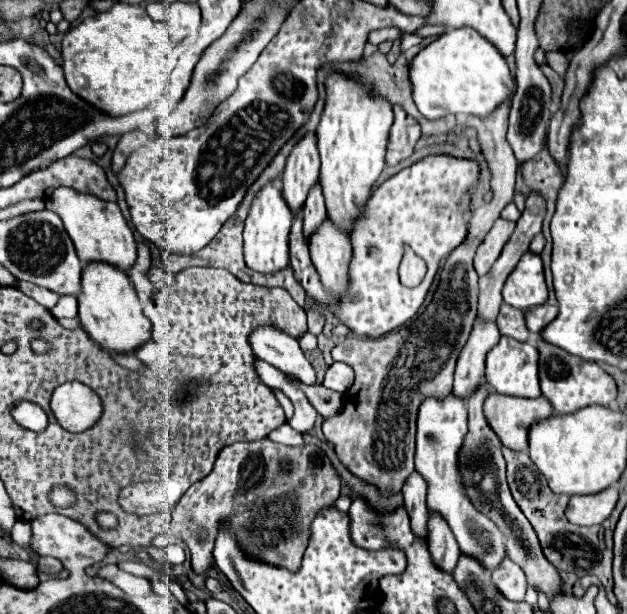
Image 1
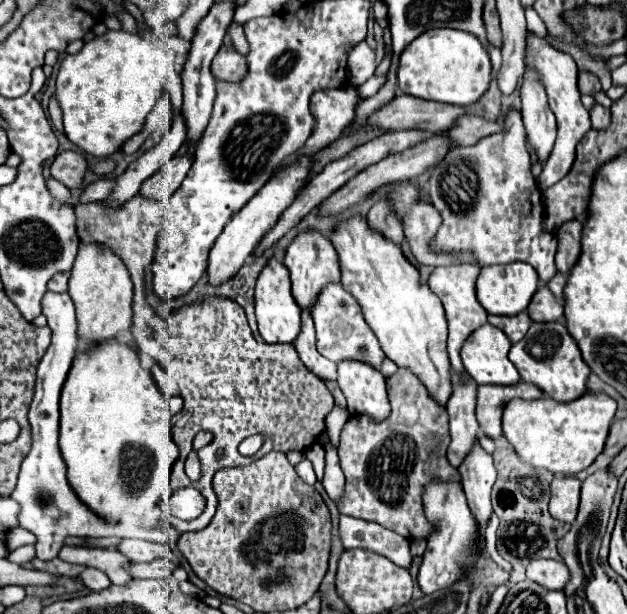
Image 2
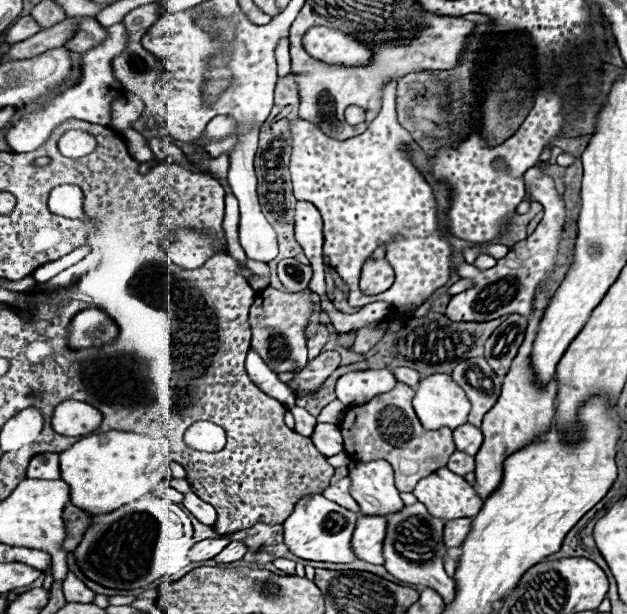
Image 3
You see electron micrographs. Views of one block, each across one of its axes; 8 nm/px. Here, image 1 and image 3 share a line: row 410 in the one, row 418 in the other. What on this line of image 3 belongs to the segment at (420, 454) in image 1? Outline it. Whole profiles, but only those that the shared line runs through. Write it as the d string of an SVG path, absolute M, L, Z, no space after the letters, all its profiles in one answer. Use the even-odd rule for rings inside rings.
M448 374L422 378L412 404L426 430L438 430L444 426L454 430L468 422L470 402L464 390Z

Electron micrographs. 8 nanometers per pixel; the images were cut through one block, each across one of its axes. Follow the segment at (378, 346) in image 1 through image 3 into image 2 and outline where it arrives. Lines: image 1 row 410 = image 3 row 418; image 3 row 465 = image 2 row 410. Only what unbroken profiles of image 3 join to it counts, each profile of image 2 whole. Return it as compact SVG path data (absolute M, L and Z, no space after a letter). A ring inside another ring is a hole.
M398 368L396 374L388 376L386 388L388 388L388 398L392 406L392 412L386 420L376 422L368 414L354 414L348 418L348 422L340 432L338 456L340 456L340 466L346 474L346 486L344 486L342 498L338 500L338 510L340 514L352 516L352 518L378 522L384 528L394 530L408 540L426 538L432 526L428 524L422 508L424 484L428 484L428 480L432 478L460 480L458 470L450 466L446 460L446 450L450 444L448 412L430 396L428 388L420 382L420 378L410 368Z

